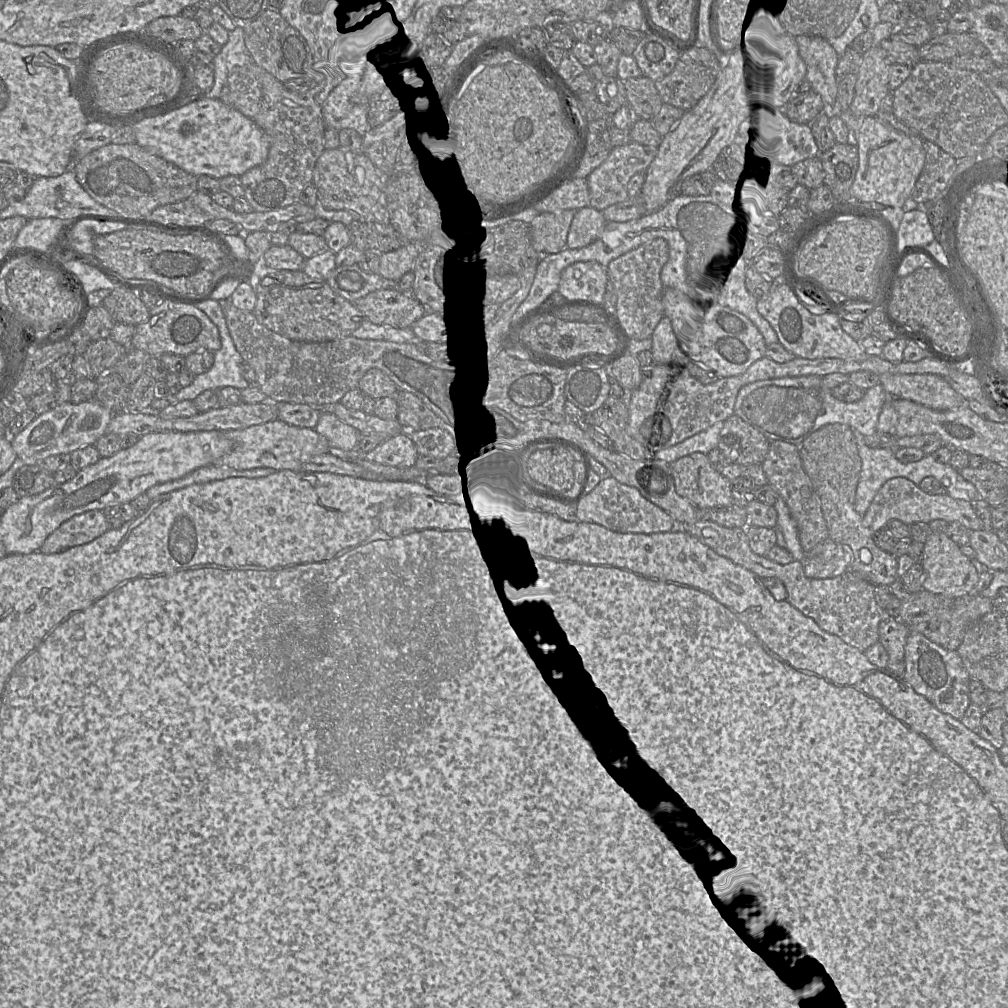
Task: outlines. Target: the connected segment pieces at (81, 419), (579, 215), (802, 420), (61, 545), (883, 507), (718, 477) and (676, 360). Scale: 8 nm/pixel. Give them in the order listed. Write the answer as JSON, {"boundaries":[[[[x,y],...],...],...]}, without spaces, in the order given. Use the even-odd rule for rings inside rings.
{"boundaries":[[[[95,398],[80,404],[67,402],[58,404],[30,423],[16,436],[10,436],[10,443],[18,457],[22,459],[45,459],[52,455],[70,454],[89,445],[95,445],[102,437],[113,417],[111,411]]],[[[590,205],[576,210],[568,228],[566,246],[581,248],[588,245],[602,234],[606,223],[602,211]]],[[[807,375],[759,380],[749,383],[739,390],[734,406],[734,413],[752,427],[762,432],[769,441],[783,440],[794,445],[799,445],[811,433],[824,425],[832,423],[847,424],[854,429],[860,437],[874,433],[881,409],[888,400],[888,394],[883,386],[878,383],[865,390],[860,400],[847,403],[836,399],[831,394],[831,389],[826,389],[822,386],[822,377],[823,376]]],[[[100,510],[73,516],[52,532],[40,547],[43,554],[56,554],[88,544],[108,531],[107,518]]],[[[904,477],[887,480],[878,490],[869,508],[862,516],[863,525],[873,532],[882,529],[890,520],[899,520],[907,525],[917,522],[930,523],[933,520],[944,520],[958,522],[970,531],[984,529],[982,521],[973,509],[973,502],[954,499],[947,493],[927,494],[919,486]]],[[[695,452],[669,464],[676,492],[698,508],[733,504],[730,480],[712,467],[706,454]]],[[[663,316],[659,321],[651,340],[654,364],[688,364],[690,355],[679,341],[668,317]]]]}

